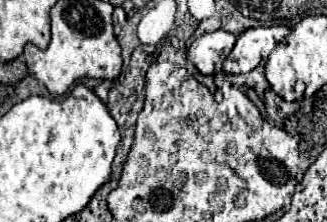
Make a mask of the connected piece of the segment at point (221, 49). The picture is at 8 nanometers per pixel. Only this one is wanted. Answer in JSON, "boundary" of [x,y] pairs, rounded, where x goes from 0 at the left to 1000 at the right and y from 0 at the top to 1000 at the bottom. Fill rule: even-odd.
{"boundary":[[[657,135],[609,162],[584,189],[572,225],[572,261],[602,297],[615,333],[664,333],[676,324],[682,270],[719,207],[725,162],[694,135]]]}

